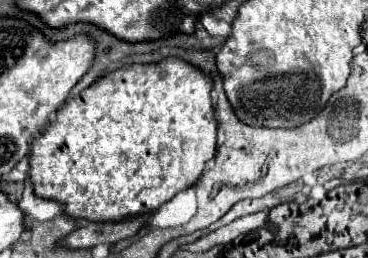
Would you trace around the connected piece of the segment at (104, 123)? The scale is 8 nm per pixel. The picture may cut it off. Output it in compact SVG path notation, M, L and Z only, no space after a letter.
M163 59L161 63L151 63L151 65L129 65L117 71L111 71L105 75L101 81L89 85L87 89L81 91L79 99L73 97L69 99L61 111L55 113L55 119L45 127L43 133L39 133L31 141L31 155L29 155L29 181L33 183L33 191L37 197L57 201L65 205L65 215L71 219L89 219L89 221L123 221L127 217L137 217L151 213L159 209L163 203L167 203L171 197L175 197L179 191L189 189L203 173L205 163L215 157L215 143L217 143L217 121L215 121L215 111L211 105L211 77L203 75L197 67L189 65L187 61L181 59Z

